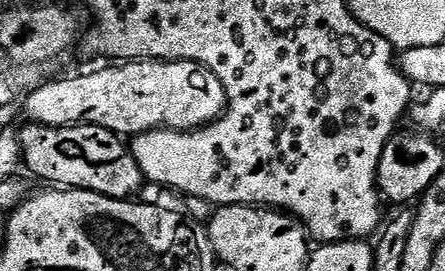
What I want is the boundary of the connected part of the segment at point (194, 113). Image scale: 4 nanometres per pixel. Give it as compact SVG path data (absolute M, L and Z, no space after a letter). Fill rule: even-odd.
M126 61L112 63L109 69L96 69L93 73L80 73L77 77L64 77L61 81L48 81L40 85L24 101L24 113L29 122L50 127L67 125L93 125L106 127L117 135L148 133L151 129L178 129L191 131L220 120L228 108L224 85L204 65L196 61Z

